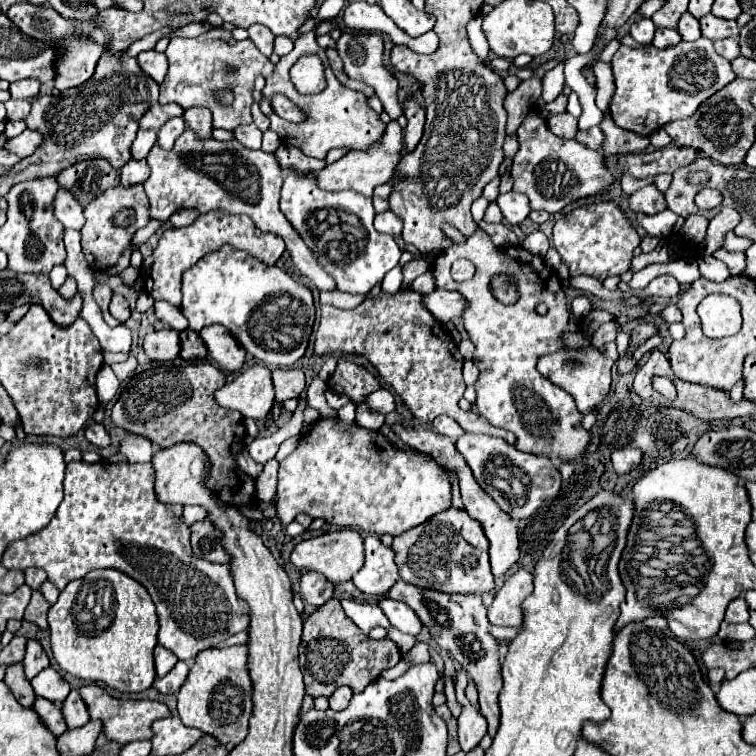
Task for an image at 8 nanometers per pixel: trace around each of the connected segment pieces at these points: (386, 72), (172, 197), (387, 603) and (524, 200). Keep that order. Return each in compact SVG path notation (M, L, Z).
M346 31L342 33L342 37L338 39L338 55L344 61L344 69L348 73L348 77L352 79L360 79L364 83L368 83L370 87L374 87L378 99L384 105L384 111L396 121L402 115L402 107L398 103L398 79L392 75L392 71L384 65L382 55L384 55L384 41L380 33L358 33L358 31Z
M186 129L170 151L164 151L160 145L154 145L146 157L152 175L144 183L144 191L150 201L150 219L166 223L168 217L178 209L196 209L198 213L208 213L214 209L226 209L230 213L244 213L260 227L262 231L278 233L286 241L286 249L292 255L294 265L306 275L320 291L334 291L334 279L324 271L316 261L314 253L306 247L296 229L288 223L284 213L278 207L280 189L282 189L282 169L274 153L246 149L236 139L216 141L216 139L198 139L192 129Z
M380 599L380 607L386 613L386 617L390 619L390 623L400 629L402 633L408 635L418 635L422 629L422 621L418 619L418 615L412 611L412 607L408 607L404 601L392 601L392 599Z
M516 191L500 193L498 199L496 199L496 205L500 207L504 219L506 219L510 225L522 223L522 221L528 217L528 213L530 213L528 197L526 197L526 195L520 195L520 193L516 193Z

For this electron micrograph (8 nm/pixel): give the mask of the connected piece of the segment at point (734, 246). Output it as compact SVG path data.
M728 231L726 237L724 237L724 245L722 247L726 251L746 251L750 245L752 245L750 239L742 239L742 237L734 235L734 231Z

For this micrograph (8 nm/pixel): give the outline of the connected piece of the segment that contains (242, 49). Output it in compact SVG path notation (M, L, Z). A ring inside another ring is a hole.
M216 27L210 29L208 33L188 39L188 37L170 37L170 45L166 49L166 57L168 57L168 75L160 85L160 97L158 101L162 105L166 103L178 103L184 109L188 107L208 107L214 115L214 127L222 127L232 131L234 127L242 125L242 123L250 123L252 115L250 115L250 105L252 105L252 89L254 89L254 77L262 75L268 77L272 73L272 63L268 57L260 55L260 51L256 51L252 41L236 41L232 39L232 33ZM234 53L242 53L240 61L238 61L238 69L234 71ZM218 89L230 89L234 95L234 101L230 105L222 105L214 99L214 93Z

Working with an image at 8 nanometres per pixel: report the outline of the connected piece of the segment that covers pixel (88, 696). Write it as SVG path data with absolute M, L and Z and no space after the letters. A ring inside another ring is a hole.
M84 685L78 689L82 701L88 707L88 715L90 719L100 719L104 725L104 735L112 741L118 743L130 743L130 741L142 741L142 739L150 739L152 731L150 725L156 719L164 719L170 715L168 707L164 703L158 701L130 701L130 699L116 699L112 695L108 695L102 687L98 685Z

